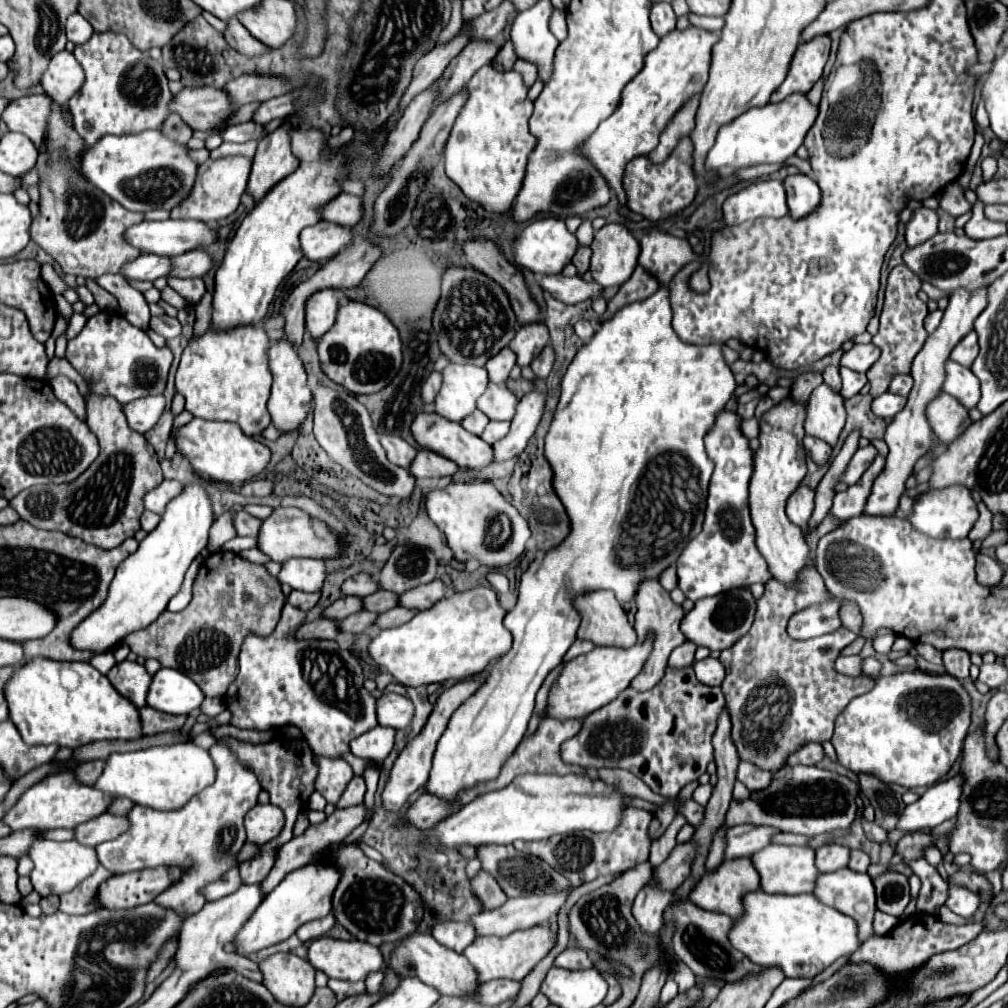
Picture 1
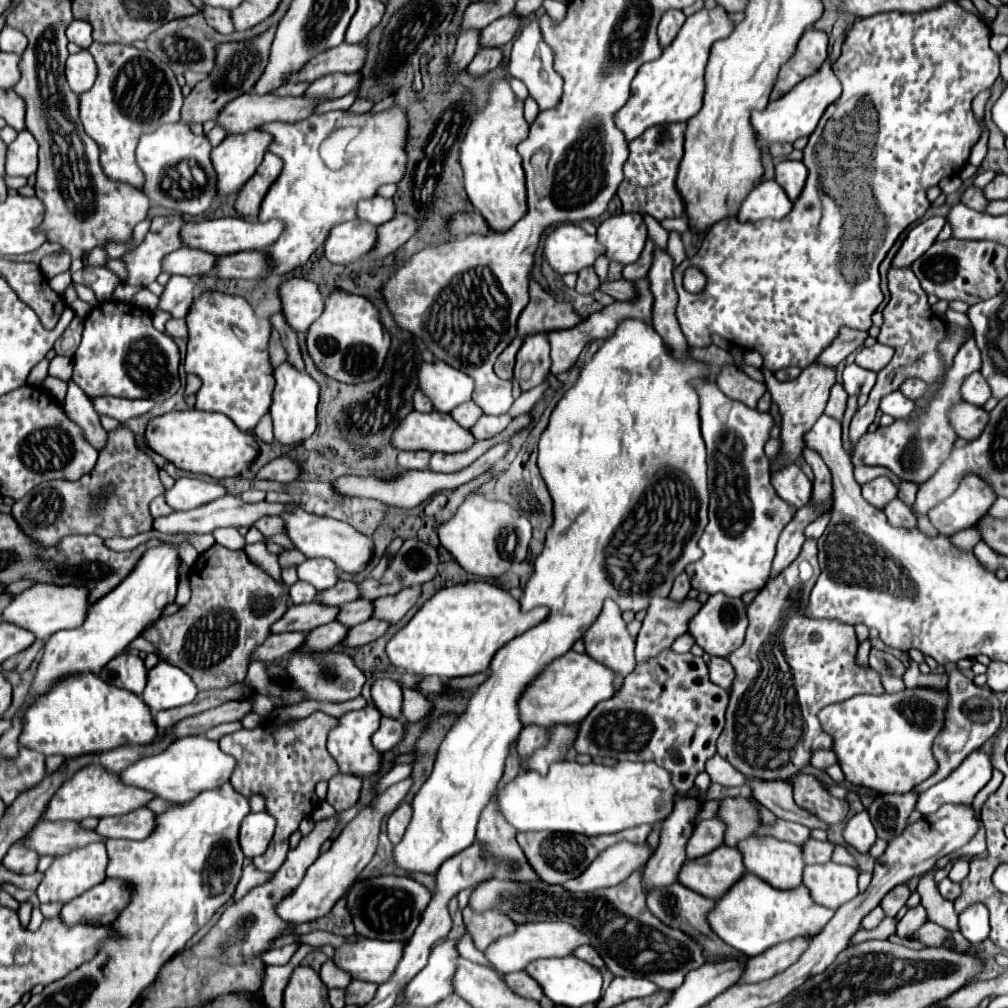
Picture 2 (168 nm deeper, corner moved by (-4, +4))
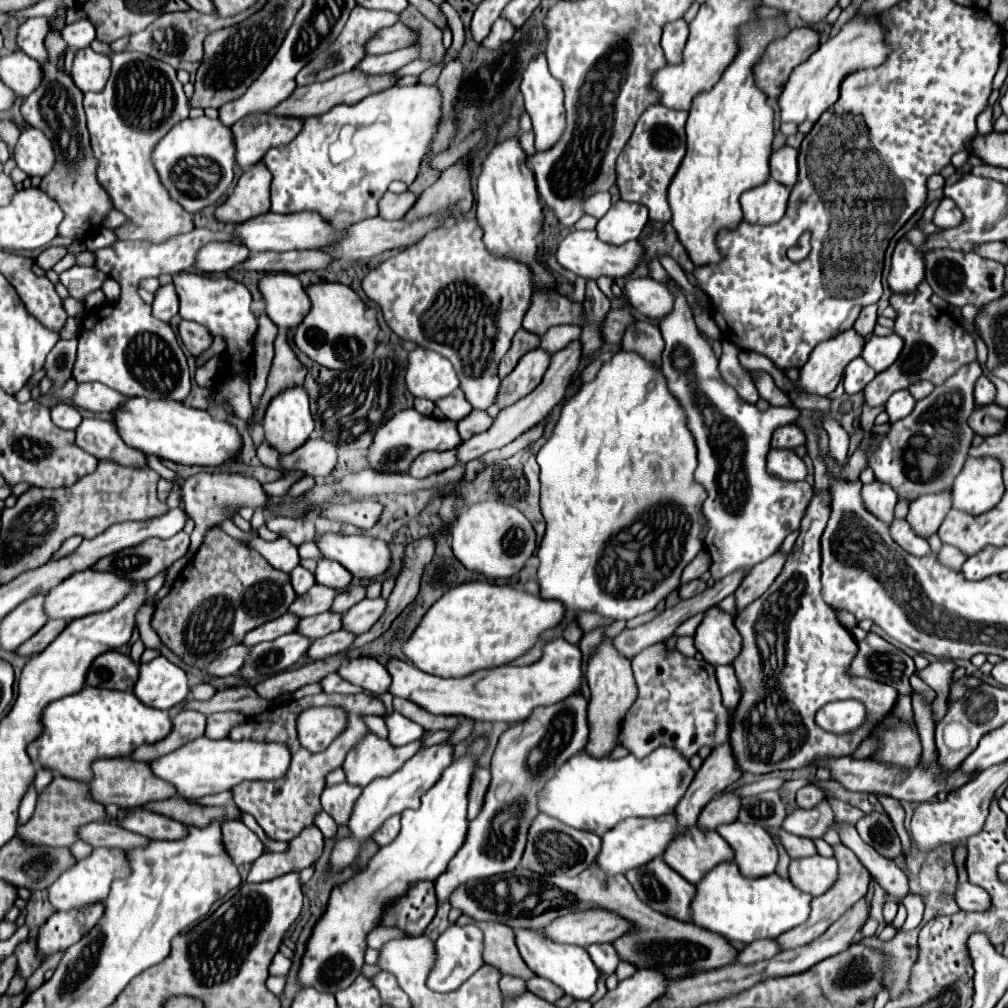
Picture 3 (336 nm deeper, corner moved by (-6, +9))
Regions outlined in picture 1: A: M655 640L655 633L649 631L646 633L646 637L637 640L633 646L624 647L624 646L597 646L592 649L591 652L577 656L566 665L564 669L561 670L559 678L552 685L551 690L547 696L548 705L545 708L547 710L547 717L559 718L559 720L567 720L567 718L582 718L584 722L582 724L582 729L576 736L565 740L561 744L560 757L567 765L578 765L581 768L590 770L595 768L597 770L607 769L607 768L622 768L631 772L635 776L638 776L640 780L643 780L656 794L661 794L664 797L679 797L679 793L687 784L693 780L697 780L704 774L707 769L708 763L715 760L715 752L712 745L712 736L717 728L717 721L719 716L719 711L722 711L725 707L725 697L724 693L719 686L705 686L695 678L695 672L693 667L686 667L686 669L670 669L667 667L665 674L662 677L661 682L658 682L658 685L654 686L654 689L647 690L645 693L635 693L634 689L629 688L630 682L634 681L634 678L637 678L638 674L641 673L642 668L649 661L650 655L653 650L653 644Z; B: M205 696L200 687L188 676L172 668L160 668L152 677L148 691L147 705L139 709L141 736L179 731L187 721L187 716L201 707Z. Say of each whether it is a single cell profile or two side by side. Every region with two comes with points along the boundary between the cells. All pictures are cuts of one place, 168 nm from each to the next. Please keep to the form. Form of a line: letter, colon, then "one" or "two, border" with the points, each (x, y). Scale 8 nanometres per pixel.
A: two, border (628, 686), (612, 701), (589, 713), (584, 719)
B: two, border (147, 705), (167, 713), (183, 714), (186, 717)

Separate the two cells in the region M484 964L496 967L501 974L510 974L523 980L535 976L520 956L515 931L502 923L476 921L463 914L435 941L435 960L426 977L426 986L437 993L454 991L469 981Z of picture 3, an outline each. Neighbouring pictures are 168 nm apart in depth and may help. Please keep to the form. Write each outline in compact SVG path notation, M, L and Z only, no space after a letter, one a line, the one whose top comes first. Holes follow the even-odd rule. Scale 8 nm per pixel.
M463 914L455 925L475 925L483 934L482 956L485 964L500 970L501 974L510 974L523 980L535 976L524 963L516 946L515 931L508 925L494 921L476 921Z
M451 924L435 941L435 960L426 977L426 986L437 993L446 993L458 989L485 964L482 950L483 934L478 927Z

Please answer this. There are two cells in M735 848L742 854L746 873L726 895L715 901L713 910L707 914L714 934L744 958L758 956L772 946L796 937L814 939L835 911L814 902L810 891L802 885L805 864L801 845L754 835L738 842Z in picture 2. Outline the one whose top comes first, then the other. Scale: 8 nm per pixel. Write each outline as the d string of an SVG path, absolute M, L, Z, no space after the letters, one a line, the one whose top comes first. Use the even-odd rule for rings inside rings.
M754 835L738 842L735 848L742 854L746 871L755 874L770 886L779 890L787 890L802 885L805 864L802 861L801 845L791 844L774 837Z
M746 871L726 895L715 901L707 919L718 938L739 951L744 958L750 958L796 937L814 939L834 914L835 911L814 902L806 886L779 890Z

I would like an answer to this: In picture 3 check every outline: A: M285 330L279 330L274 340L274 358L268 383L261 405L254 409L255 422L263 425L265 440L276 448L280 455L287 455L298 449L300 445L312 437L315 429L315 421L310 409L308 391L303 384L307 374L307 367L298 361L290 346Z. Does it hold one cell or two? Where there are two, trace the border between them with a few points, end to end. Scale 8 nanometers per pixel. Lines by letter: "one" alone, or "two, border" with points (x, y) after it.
A: two, border (302, 384), (292, 384), (278, 392), (267, 404), (260, 422)

